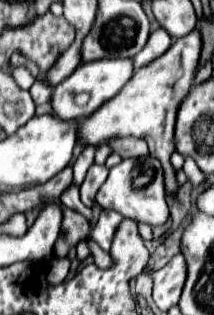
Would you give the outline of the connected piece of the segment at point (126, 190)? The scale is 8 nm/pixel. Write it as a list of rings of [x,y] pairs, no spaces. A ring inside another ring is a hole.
[[[147,154],[143,158],[125,158],[109,170],[109,176],[101,190],[97,192],[97,204],[109,210],[117,210],[121,216],[159,226],[169,218],[169,208],[165,202],[165,182],[161,162]]]

